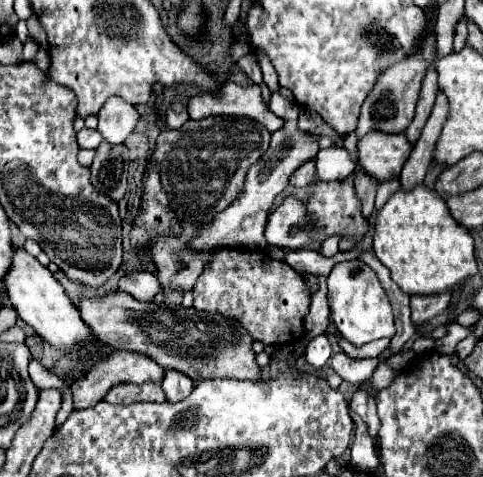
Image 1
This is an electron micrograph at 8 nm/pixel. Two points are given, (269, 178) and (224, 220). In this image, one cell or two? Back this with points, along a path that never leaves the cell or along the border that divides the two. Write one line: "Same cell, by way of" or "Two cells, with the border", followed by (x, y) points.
Same cell, by way of (254, 205)

